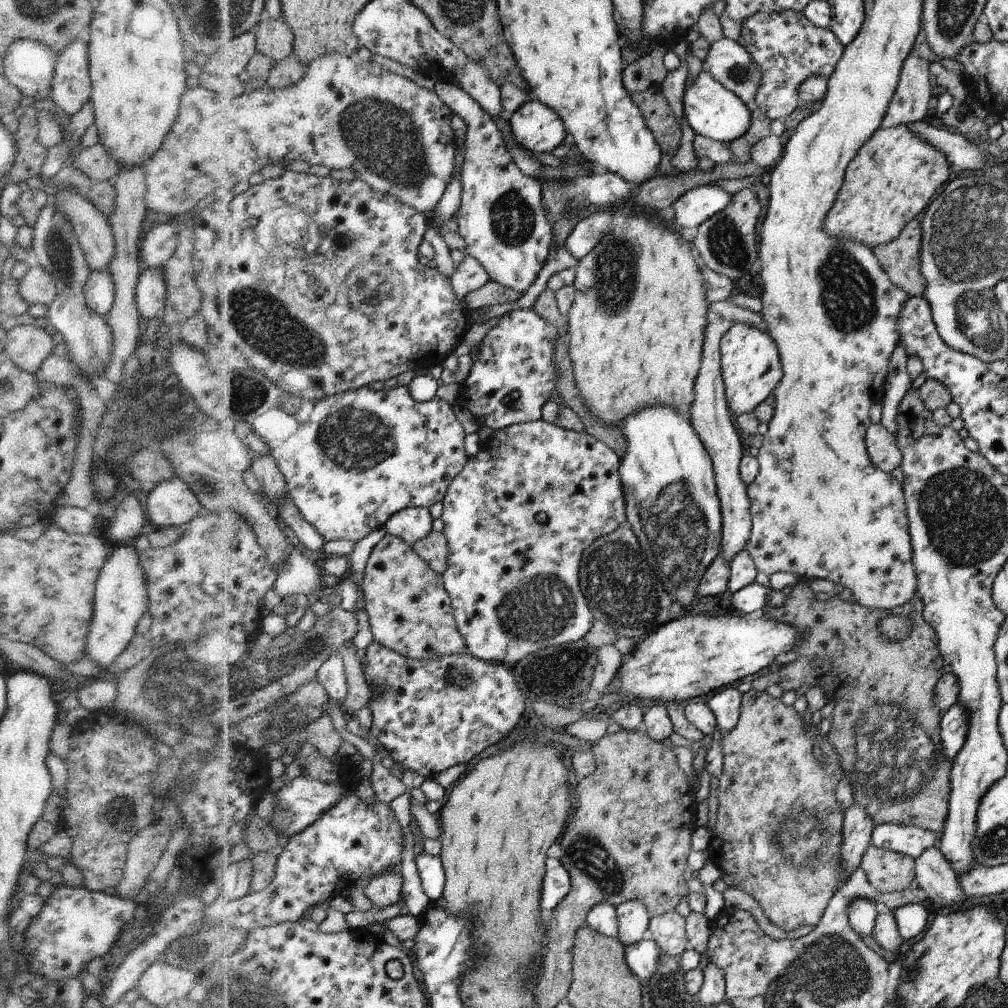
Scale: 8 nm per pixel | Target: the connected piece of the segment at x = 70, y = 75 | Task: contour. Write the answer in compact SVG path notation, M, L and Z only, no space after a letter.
M88 28L62 54L57 55L50 98L54 104L73 117L91 100L89 54L85 42Z

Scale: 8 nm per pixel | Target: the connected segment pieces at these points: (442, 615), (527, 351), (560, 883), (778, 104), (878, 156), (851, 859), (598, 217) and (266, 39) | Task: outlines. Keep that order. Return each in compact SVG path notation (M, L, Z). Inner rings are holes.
M388 533L376 545L367 566L363 588L367 598L367 610L375 640L408 658L435 659L439 656L469 653L468 643L455 615L453 598L445 584L445 574L439 573L416 552L416 549L401 536Z
M532 309L512 310L499 318L499 323L491 328L480 343L478 362L474 361L472 372L466 384L466 406L478 420L477 424L500 431L518 423L537 421L543 415L544 403L555 390L555 344L557 329L550 325Z
M553 857L547 860L547 878L544 879L541 903L549 913L570 892L571 878L564 865Z
M797 10L756 12L755 15L741 22L741 34L737 42L748 51L750 58L758 65L761 72L761 81L752 107L760 109L771 121L792 114L794 109L801 104L800 86L811 77L830 78L839 60L846 53L846 47L830 28L820 28L812 24L803 11Z
M909 125L880 128L851 160L838 200L823 220L823 228L829 237L857 240L873 250L879 245L892 242L912 219L918 218L918 214L929 205L930 198L944 186L950 176L948 163L947 156L940 149L918 137Z
M854 804L845 812L844 840L840 854L843 870L847 875L846 881L859 867L866 849L870 846L873 828L873 820L862 807Z
M602 208L580 219L565 240L566 248L578 260L586 256L608 232L614 215Z
M273 19L268 23L260 23L257 28L257 47L276 63L295 55L296 35L287 20Z

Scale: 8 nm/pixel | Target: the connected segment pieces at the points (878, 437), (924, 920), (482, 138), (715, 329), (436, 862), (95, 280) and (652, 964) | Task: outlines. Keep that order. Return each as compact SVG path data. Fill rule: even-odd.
M881 422L872 423L866 434L867 451L871 460L884 472L894 470L902 462L902 450L898 445L898 438Z
M908 903L893 910L900 936L907 944L920 937L928 927L928 910L922 903Z
M454 81L436 82L436 91L457 114L467 123L467 134L464 143L465 161L462 168L463 175L463 203L457 214L459 231L465 236L468 243L467 254L473 256L486 269L491 280L495 280L502 286L523 293L532 288L535 280L540 276L546 266L548 252L550 250L550 236L553 228L550 228L544 209L542 208L542 196L538 179L525 175L516 164L505 144L503 133L498 125L479 104Z
M722 317L709 322L706 327L706 338L703 342L702 370L699 372L695 386L695 402L690 411L689 420L692 428L701 438L704 448L711 456L714 480L717 486L717 495L722 502L723 538L721 551L731 559L746 548L747 540L751 538L751 500L748 500L747 484L738 474L740 460L742 460L741 436L738 436L732 416L728 412L726 385L723 383L722 373L722 340L731 330L734 322Z
M423 852L418 856L418 866L430 898L439 901L444 897L447 887L447 872L443 858Z
M108 268L91 271L83 288L86 304L106 318L115 299L115 284Z
M652 940L638 941L626 948L626 963L630 970L644 983L658 968L662 952Z

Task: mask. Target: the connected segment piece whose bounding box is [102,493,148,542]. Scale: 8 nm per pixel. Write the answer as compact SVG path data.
M129 494L118 504L115 518L103 527L103 533L113 542L126 542L140 536L140 530L148 523L146 512L142 510L138 495Z

